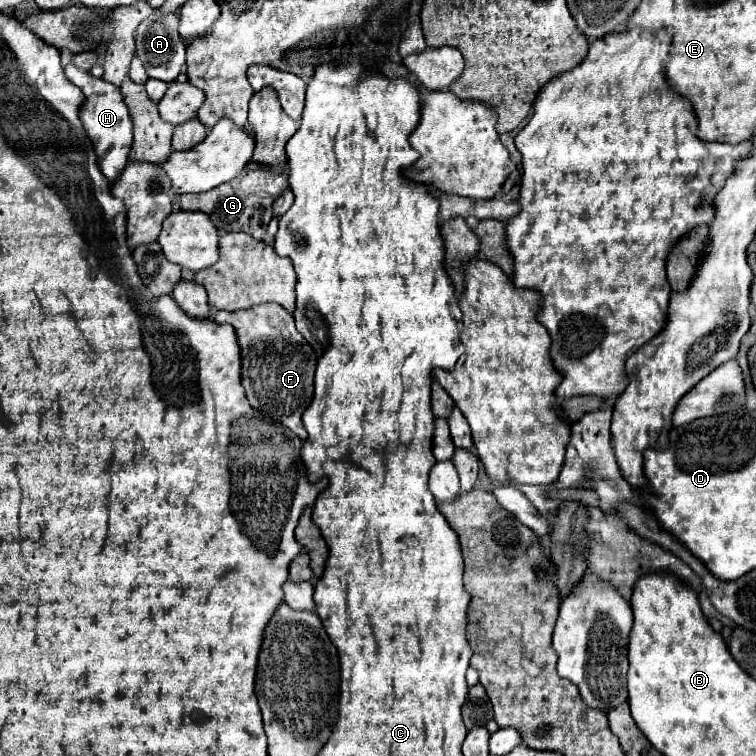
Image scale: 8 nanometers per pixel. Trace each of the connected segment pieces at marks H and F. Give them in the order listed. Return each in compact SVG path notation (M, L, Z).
M74 63L66 65L66 77L70 83L80 87L80 91L86 97L86 103L82 105L82 111L80 111L80 119L84 123L88 137L92 139L92 143L96 147L96 153L100 159L100 169L112 183L112 181L116 181L116 177L128 163L128 151L132 147L132 117L128 115L128 107L124 103L120 91L116 91L116 87L112 87L112 83L108 83L104 79L96 79L88 71L78 69Z
M262 303L240 311L216 311L214 321L230 323L236 329L242 349L242 385L250 405L294 431L304 441L306 429L302 425L302 413L314 397L316 355L296 331L292 313L282 305Z

